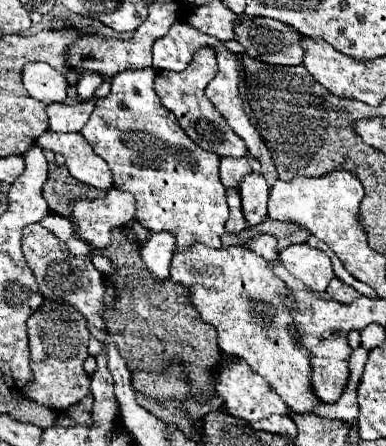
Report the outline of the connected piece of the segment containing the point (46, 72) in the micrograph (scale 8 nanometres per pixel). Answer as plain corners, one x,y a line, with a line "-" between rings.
29,63
25,65
23,85
35,99
43,103
55,103
67,99
67,81
63,73
55,71
47,63

